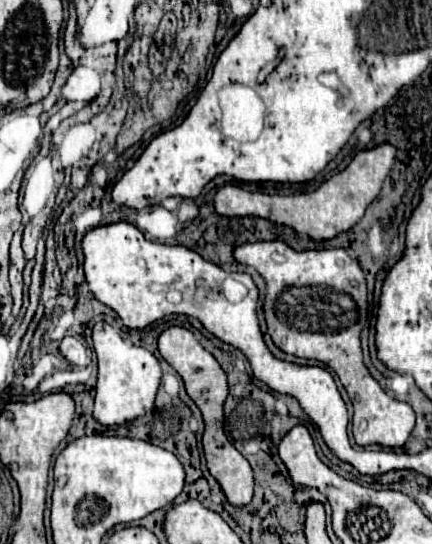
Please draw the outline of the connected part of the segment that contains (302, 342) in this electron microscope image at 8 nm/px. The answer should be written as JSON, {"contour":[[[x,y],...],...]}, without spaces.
{"contour":[[[265,241],[265,243],[247,243],[239,245],[233,251],[237,263],[253,267],[267,283],[267,297],[263,301],[263,313],[267,321],[269,335],[283,353],[321,361],[331,367],[341,385],[345,387],[351,403],[353,403],[353,437],[357,445],[383,445],[383,447],[403,447],[409,433],[415,425],[415,413],[411,405],[401,403],[389,397],[379,383],[369,375],[363,365],[361,341],[359,333],[367,321],[367,283],[359,263],[345,249],[321,249],[321,251],[293,251],[283,241]]]}

